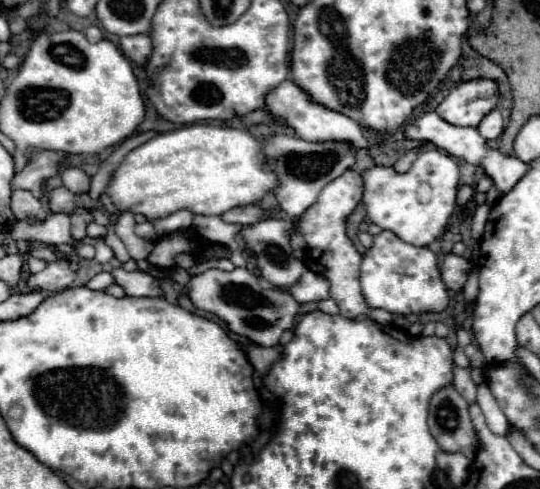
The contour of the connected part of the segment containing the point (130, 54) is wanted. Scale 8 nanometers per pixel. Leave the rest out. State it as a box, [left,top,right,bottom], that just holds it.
[120,35,152,67]

